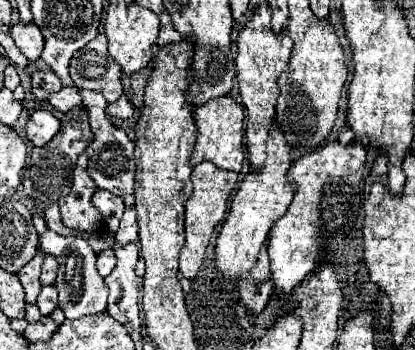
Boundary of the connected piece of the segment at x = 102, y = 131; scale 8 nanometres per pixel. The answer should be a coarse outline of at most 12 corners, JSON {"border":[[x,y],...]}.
{"border":[[80,91],[92,143],[88,175],[118,197],[134,193],[134,141]]}

